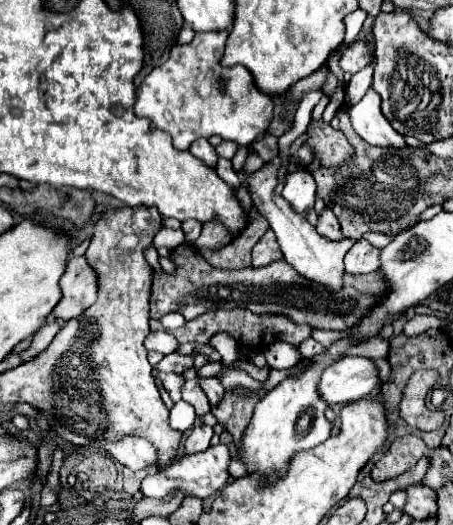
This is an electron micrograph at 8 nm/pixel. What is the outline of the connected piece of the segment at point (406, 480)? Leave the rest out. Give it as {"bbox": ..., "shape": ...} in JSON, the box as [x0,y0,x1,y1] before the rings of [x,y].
{"bbox":[398,458,430,490],"shape":[[[422,458],[414,468],[406,470],[402,476],[398,476],[398,490],[404,490],[404,488],[410,486],[410,484],[418,484],[418,482],[424,478],[424,474],[426,474],[428,462],[430,462],[428,458]]]}

